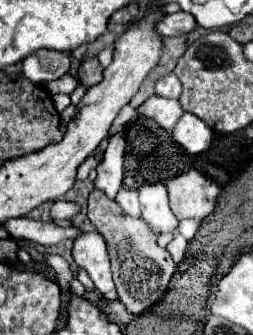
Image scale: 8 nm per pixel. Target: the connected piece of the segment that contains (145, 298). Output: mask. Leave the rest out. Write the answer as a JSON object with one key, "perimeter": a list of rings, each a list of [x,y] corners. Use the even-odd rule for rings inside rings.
{"perimeter":[[[92,191],[88,199],[88,219],[94,223],[98,233],[104,235],[108,255],[112,261],[112,275],[118,291],[118,299],[126,305],[132,315],[144,313],[148,307],[158,303],[168,287],[170,277],[176,271],[176,263],[170,253],[156,243],[156,233],[140,217],[126,215],[122,207],[108,199],[102,191]]]}

